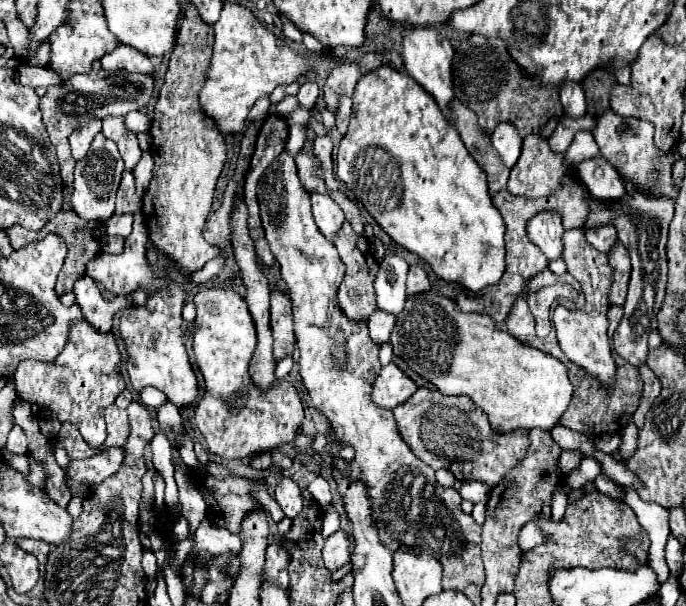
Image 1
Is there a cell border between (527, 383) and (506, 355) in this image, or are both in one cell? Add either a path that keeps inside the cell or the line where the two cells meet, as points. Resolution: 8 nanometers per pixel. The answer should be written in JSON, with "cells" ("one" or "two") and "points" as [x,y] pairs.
{"cells":"one","points":[[514,372]]}

